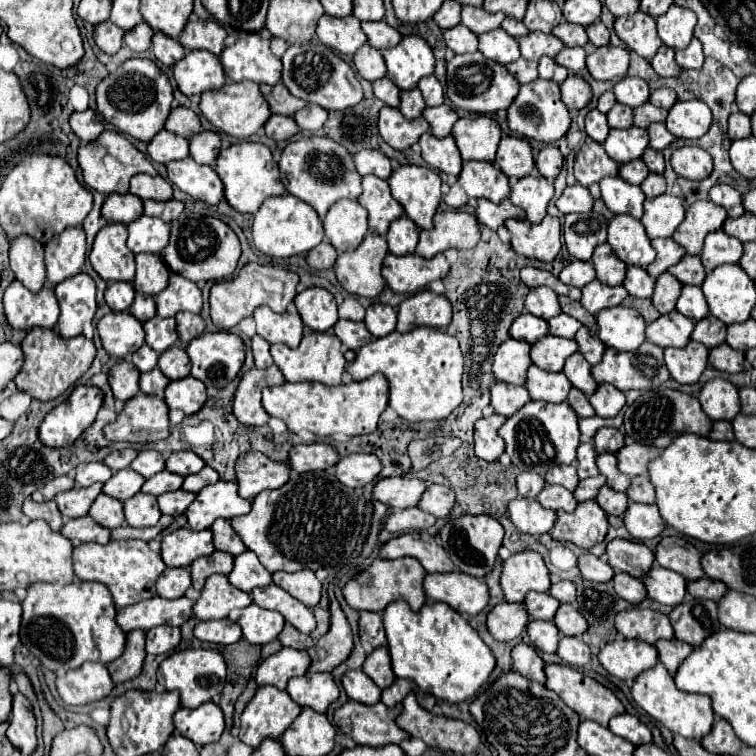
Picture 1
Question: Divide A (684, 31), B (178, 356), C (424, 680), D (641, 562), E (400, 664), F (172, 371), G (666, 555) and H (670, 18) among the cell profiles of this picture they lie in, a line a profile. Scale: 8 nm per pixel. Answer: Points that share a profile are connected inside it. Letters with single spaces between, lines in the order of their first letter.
A H
B F
C E
D
G

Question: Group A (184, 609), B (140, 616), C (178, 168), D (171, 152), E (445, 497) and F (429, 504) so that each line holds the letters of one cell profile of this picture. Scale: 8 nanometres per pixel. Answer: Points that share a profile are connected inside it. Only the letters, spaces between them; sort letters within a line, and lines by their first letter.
A B
C
D
E F

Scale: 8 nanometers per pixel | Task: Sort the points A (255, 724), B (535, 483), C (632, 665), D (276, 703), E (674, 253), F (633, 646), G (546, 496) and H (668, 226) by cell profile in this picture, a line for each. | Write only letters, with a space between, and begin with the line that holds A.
A D
B
C F
E
G
H

